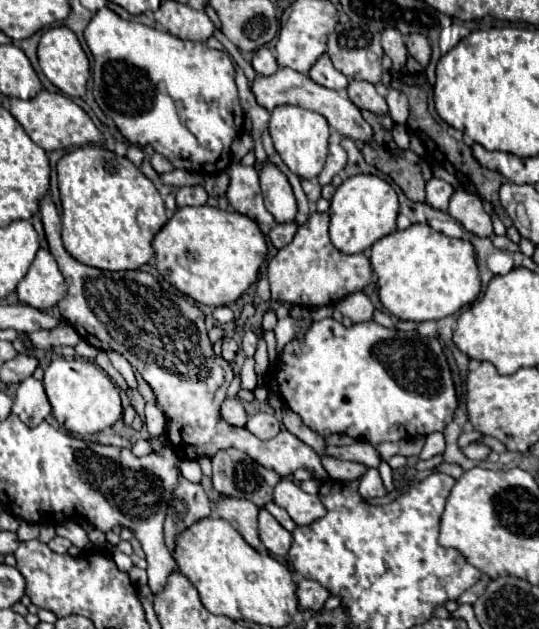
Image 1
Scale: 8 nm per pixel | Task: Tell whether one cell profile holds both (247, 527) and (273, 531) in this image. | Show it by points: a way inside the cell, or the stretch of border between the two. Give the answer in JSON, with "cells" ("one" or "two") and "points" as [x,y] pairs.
{"cells":"two","points":[[259,508],[257,518],[258,533],[260,541],[262,542],[262,545],[265,547],[266,551]]}

